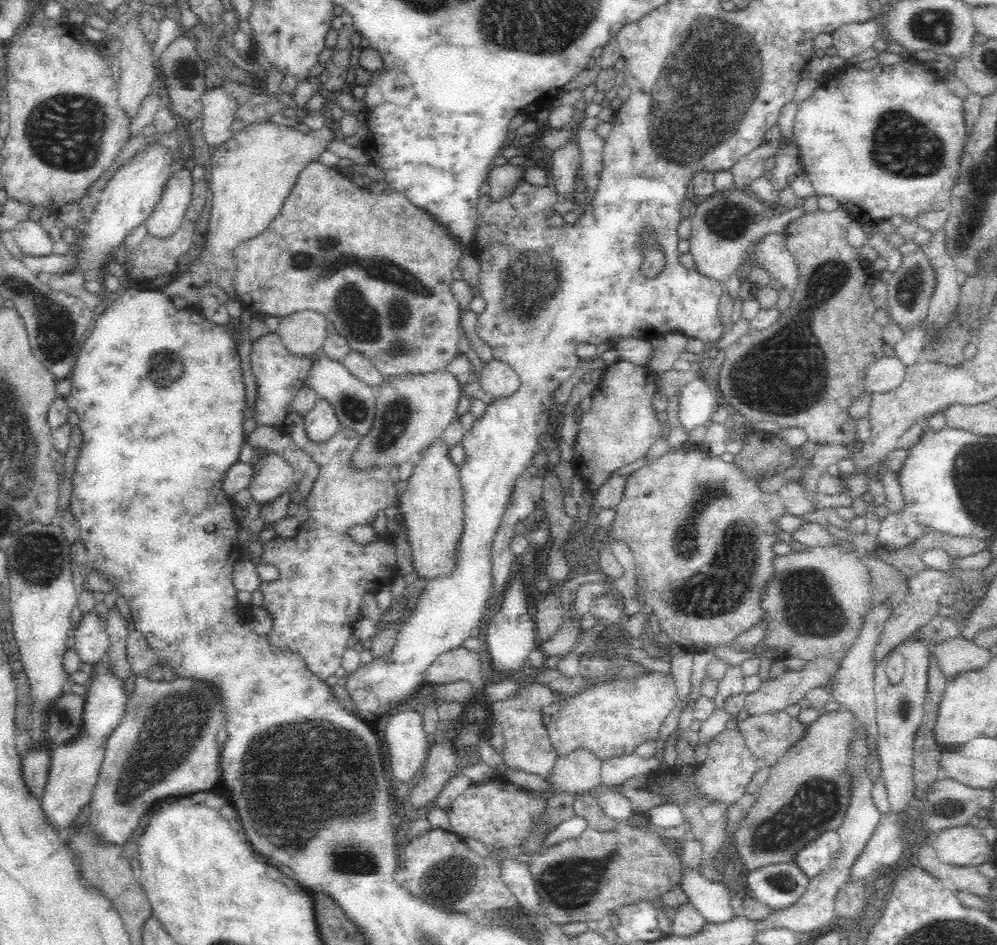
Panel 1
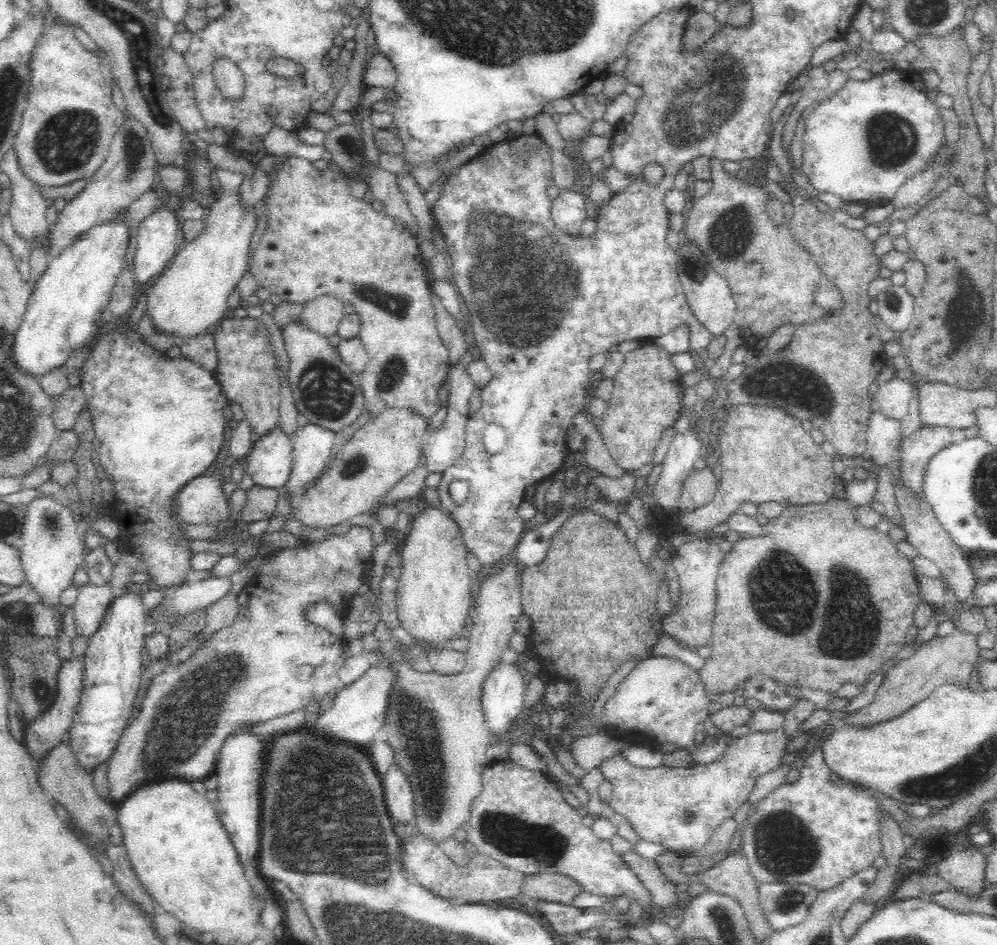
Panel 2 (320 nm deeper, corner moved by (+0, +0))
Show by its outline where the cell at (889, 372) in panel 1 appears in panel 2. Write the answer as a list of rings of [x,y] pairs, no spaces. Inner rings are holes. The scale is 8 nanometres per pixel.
[[[894,376],[888,382],[878,386],[875,400],[879,410],[887,417],[902,421],[908,413],[912,393],[913,388],[908,381]]]

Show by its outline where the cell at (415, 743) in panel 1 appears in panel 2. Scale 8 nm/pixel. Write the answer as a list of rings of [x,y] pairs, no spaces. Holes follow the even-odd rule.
[[[394,761],[381,776],[388,812],[394,820],[407,824],[415,818],[414,791],[402,765]]]

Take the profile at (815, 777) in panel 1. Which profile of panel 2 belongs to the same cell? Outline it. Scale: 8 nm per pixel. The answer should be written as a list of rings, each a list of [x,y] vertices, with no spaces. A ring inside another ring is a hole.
[[[955,629],[946,636],[935,635],[930,642],[925,642],[920,648],[916,648],[916,652],[910,658],[898,660],[896,665],[884,672],[884,680],[872,702],[859,711],[848,714],[844,726],[852,729],[871,729],[884,721],[892,721],[901,716],[915,704],[928,698],[939,686],[968,685],[972,668],[981,659],[977,638],[978,635],[964,629]]]

